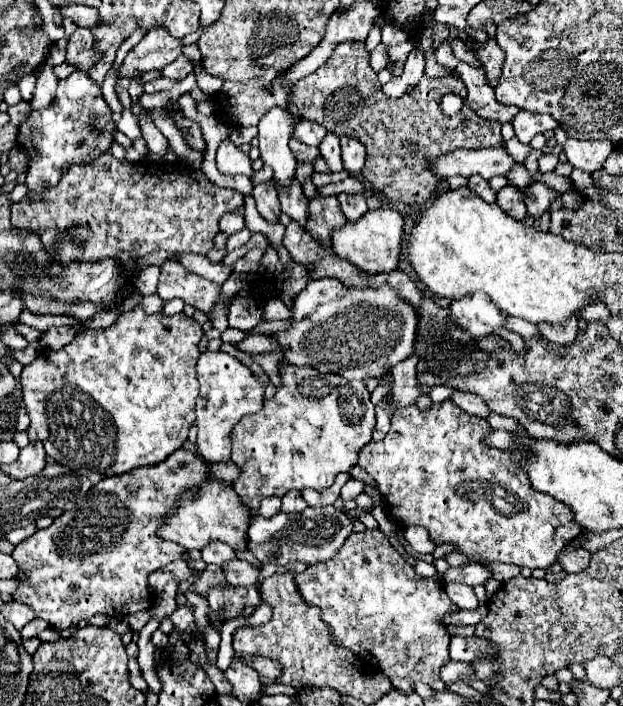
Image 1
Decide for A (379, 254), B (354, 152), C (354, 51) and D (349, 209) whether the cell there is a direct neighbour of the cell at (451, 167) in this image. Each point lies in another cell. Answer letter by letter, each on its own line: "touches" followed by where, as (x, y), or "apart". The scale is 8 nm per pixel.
A: apart
B: apart
C: touches (452, 151)
D: apart

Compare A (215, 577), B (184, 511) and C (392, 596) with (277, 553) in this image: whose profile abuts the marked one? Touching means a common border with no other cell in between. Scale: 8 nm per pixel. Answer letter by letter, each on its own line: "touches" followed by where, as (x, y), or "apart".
A: apart
B: touches (246, 529)
C: touches (334, 553)

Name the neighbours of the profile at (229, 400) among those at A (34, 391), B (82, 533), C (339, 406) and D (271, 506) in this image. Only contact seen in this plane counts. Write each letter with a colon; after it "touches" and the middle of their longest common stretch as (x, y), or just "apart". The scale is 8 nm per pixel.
A: touches (198, 388)
B: touches (204, 459)
C: touches (235, 426)
D: apart

